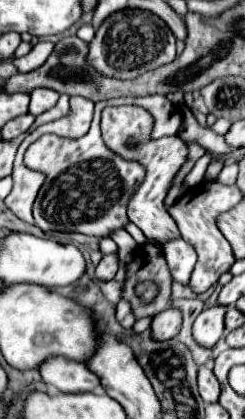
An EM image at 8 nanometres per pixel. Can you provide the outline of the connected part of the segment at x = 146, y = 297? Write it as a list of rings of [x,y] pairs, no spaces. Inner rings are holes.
[[[145,281],[137,285],[137,294],[144,303],[151,302],[157,295],[157,285],[153,282]]]

